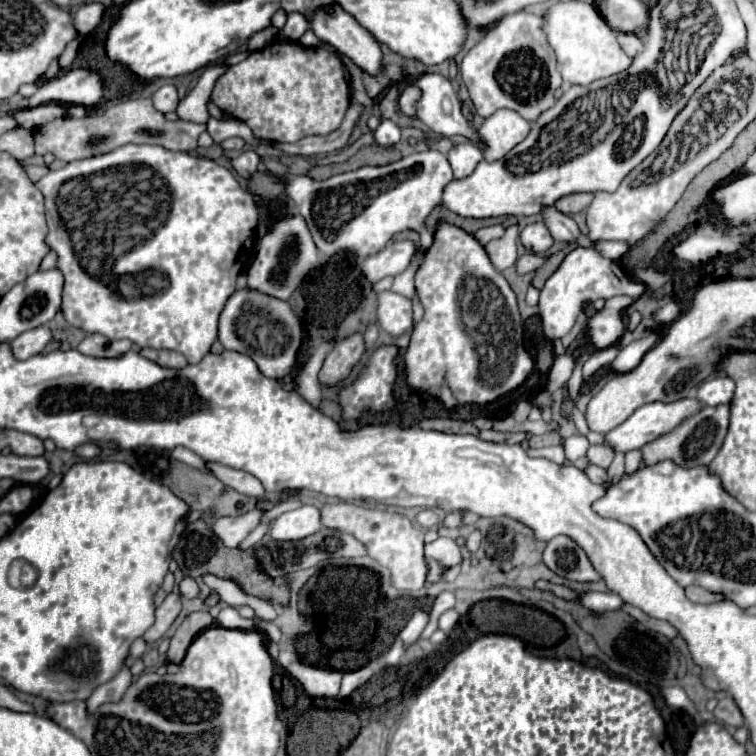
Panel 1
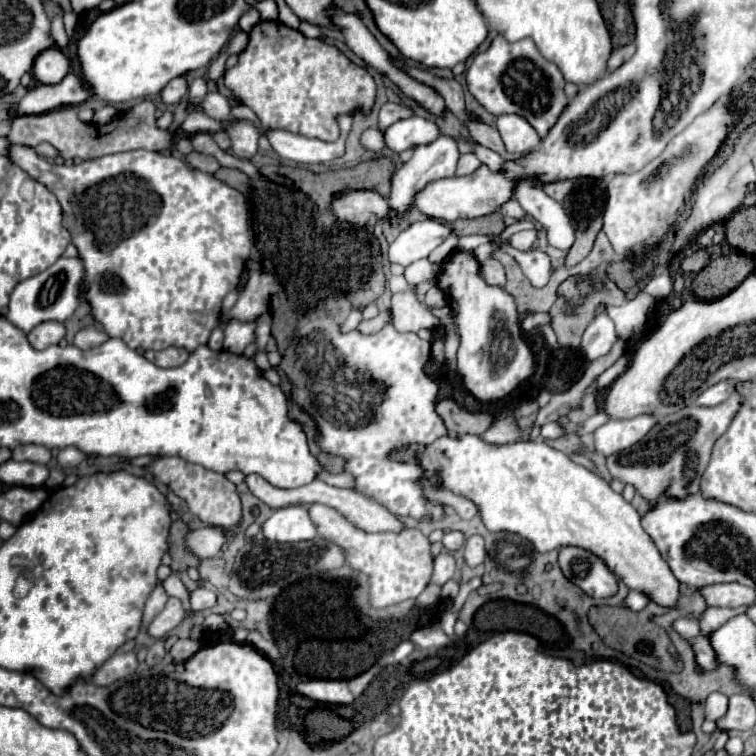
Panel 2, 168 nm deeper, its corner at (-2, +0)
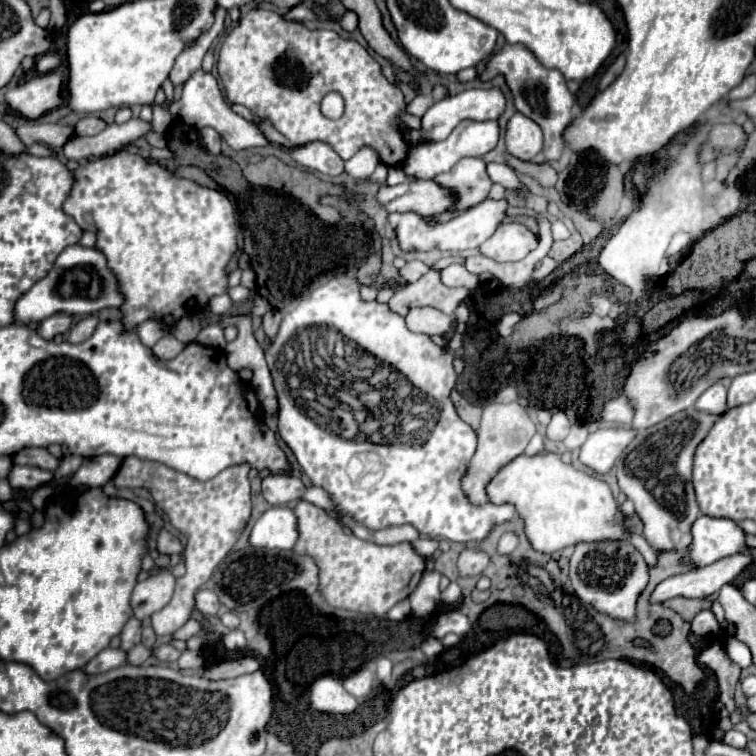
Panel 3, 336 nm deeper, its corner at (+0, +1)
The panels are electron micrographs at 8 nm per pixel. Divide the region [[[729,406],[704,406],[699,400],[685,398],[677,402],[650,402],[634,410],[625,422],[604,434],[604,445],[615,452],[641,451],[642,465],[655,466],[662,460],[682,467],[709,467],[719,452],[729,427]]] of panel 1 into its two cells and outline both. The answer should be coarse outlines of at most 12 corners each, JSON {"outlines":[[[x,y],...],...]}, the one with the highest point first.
{"outlines":[[[699,400],[650,402],[604,434],[615,452],[641,449],[702,408]],[[727,404],[702,405],[642,446],[642,465],[709,467],[723,445]]]}

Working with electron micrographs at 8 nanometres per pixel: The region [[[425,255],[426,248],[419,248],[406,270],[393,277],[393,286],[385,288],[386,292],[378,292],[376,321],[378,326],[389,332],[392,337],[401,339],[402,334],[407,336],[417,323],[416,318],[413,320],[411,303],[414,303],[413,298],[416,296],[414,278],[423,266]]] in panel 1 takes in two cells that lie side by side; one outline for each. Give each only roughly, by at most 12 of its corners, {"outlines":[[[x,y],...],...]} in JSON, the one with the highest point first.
{"outlines":[[[426,248],[417,250],[406,270],[394,276],[390,291],[416,296],[414,278],[423,266]],[[378,292],[376,321],[401,339],[417,323],[414,300]]]}

